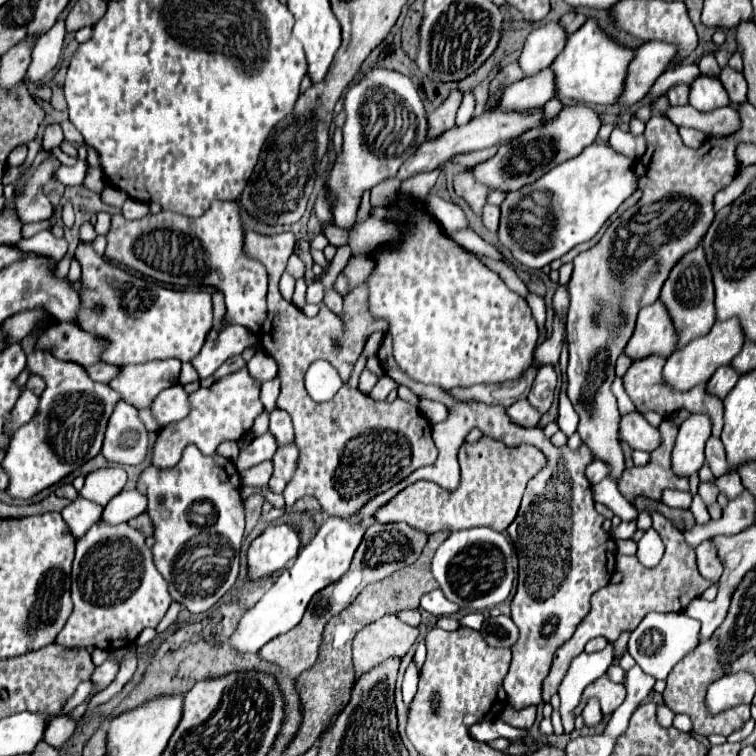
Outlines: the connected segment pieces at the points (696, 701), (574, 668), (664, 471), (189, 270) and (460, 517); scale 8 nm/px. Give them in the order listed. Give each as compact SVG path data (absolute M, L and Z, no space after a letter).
M710 638L710 640L700 642L696 652L692 652L692 656L686 656L680 664L676 664L676 668L672 668L672 672L666 678L666 690L662 694L664 702L668 704L670 710L688 714L694 724L694 732L700 732L702 736L710 736L710 734L728 736L734 730L742 728L744 722L750 720L750 706L746 706L746 704L730 708L728 712L722 712L720 716L708 716L708 712L704 708L704 692L712 682L722 678L724 672L726 670L716 660L716 642Z
M610 642L604 650L600 652L594 652L594 654L588 654L588 652L582 652L578 654L568 672L566 672L566 678L562 680L560 688L558 688L558 694L560 694L560 714L562 714L562 724L564 724L564 730L566 734L574 732L574 718L572 718L572 710L578 706L580 702L580 694L582 690L596 682L600 676L604 676L604 672L608 670L608 666L614 662L614 642Z
M664 420L660 426L662 442L660 446L650 452L650 462L646 466L634 466L630 470L624 470L618 490L632 500L634 496L648 496L660 500L660 494L664 488L676 488L676 490L688 490L688 478L678 478L670 468L670 452L672 444L676 440L678 428Z
M214 200L198 218L188 218L168 210L148 214L140 220L126 220L122 214L114 214L106 240L108 246L104 256L108 260L126 264L126 268L166 284L198 286L200 280L200 284L224 292L228 310L226 320L230 324L240 324L254 332L262 324L268 292L266 268L258 260L250 260L242 254L244 232L236 202Z
M482 438L476 444L464 442L460 448L460 468L462 468L462 482L460 488L448 492L434 482L418 480L398 492L390 502L380 506L374 514L376 522L406 522L412 528L434 534L434 532L456 532L474 526L488 526L496 532L504 532L518 514L520 500L524 488L530 478L534 478L544 466L546 456L534 446L504 446L498 440Z

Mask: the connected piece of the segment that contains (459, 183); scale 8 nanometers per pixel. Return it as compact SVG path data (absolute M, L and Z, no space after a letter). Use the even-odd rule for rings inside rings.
M470 172L458 174L454 178L454 190L472 206L472 210L476 214L482 212L482 206L486 204L486 196L488 196L488 188L484 188L484 184L478 184Z

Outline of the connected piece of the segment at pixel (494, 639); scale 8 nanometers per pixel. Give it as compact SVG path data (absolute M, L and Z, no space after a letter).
M496 616L496 618L486 618L482 628L480 628L484 640L494 646L494 648L512 648L512 644L516 644L518 640L518 628L512 622L510 616Z

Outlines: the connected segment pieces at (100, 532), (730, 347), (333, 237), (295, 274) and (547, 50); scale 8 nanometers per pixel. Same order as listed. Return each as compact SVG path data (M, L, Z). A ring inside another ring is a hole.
M94 524L78 542L72 566L74 610L56 636L64 648L102 648L106 652L130 646L144 628L156 628L172 598L168 584L152 562L144 536L128 524Z
M726 320L726 322L716 322L712 326L712 330L708 332L708 336L700 336L696 340L692 340L692 344L686 344L684 348L672 352L666 358L666 366L664 366L664 380L672 390L678 392L686 392L698 384L704 384L710 380L710 376L720 368L732 362L732 358L742 350L744 344L744 334L740 332L740 324L736 324L736 320Z
M330 226L324 230L326 238L330 244L334 246L344 246L348 242L348 230L342 230L342 228L336 228L336 226Z
M292 254L292 256L290 256L286 272L288 272L292 278L296 278L296 280L304 276L304 264L302 264L302 260L300 260L296 254Z
M548 22L532 30L518 58L524 74L536 76L540 70L548 68L552 60L560 54L560 48L564 48L564 40L564 28L560 28L558 22Z

